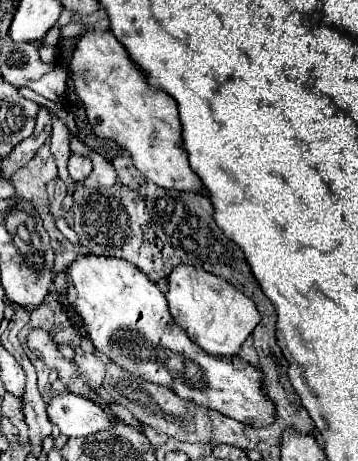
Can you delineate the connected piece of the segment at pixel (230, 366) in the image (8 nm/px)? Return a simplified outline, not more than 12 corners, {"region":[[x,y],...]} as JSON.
{"region":[[77,257],[67,299],[97,351],[239,423],[267,427],[261,369],[193,343],[161,289]]}

